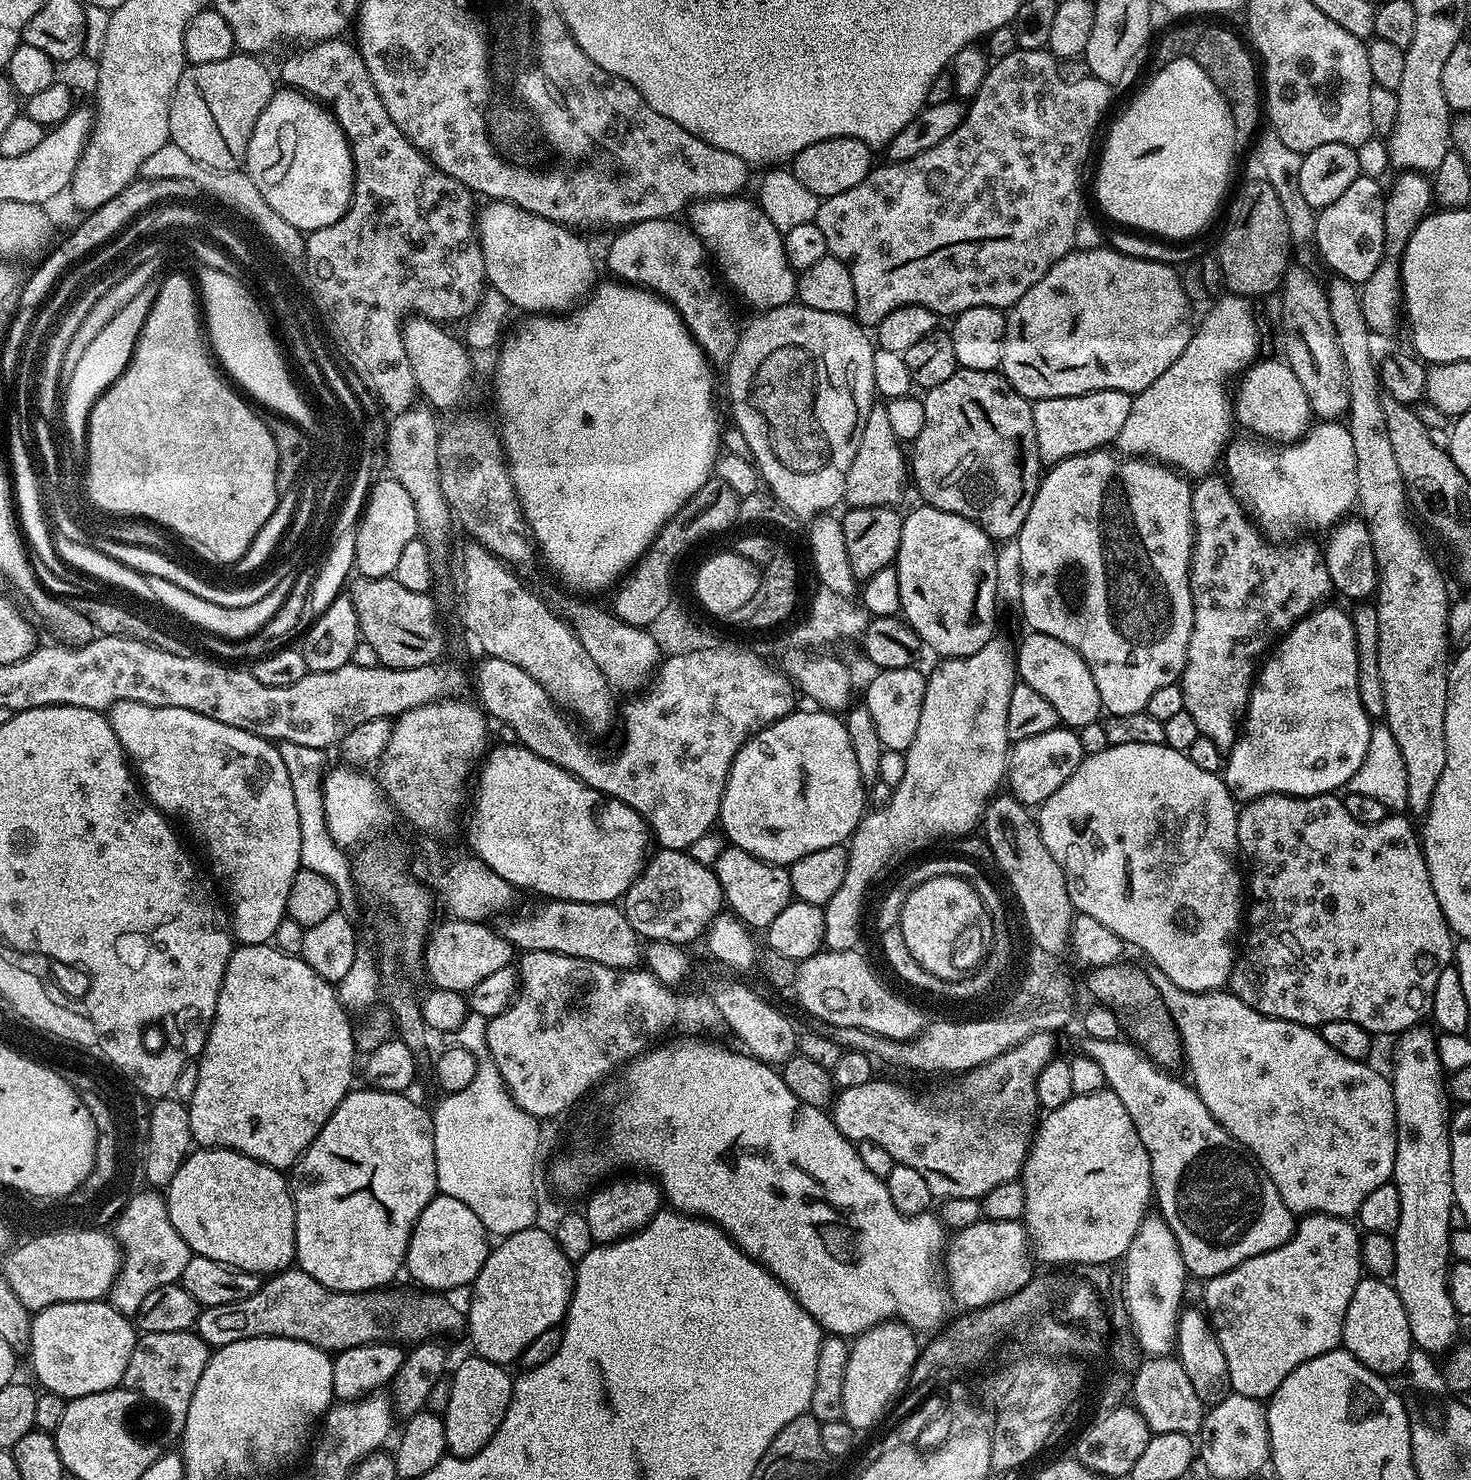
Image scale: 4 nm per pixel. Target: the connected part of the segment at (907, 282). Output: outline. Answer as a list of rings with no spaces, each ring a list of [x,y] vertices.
[[[1017,48],[1014,54],[1006,54],[1006,58],[995,61],[989,67],[988,77],[982,82],[982,86],[971,97],[967,105],[964,121],[950,134],[950,138],[942,138],[938,146],[930,146],[922,154],[918,154],[909,160],[884,162],[884,165],[873,167],[871,172],[858,182],[858,186],[850,186],[850,190],[842,190],[842,194],[823,197],[820,201],[820,209],[814,223],[822,235],[826,238],[826,246],[829,253],[848,265],[850,278],[854,278],[854,298],[856,299],[855,319],[864,326],[875,326],[886,318],[894,310],[902,306],[917,304],[923,308],[929,308],[932,312],[943,314],[952,312],[959,314],[974,306],[986,306],[987,308],[1011,309],[1013,304],[1047,274],[1055,264],[1067,256],[1076,248],[1074,242],[1074,230],[1082,219],[1080,212],[1080,163],[1088,156],[1092,148],[1092,135],[1112,100],[1113,85],[1097,80],[1095,76],[1085,75],[1085,80],[1076,80],[1071,84],[1060,73],[1061,65],[1057,57],[1051,52],[1039,48],[1038,50],[1026,50]]]

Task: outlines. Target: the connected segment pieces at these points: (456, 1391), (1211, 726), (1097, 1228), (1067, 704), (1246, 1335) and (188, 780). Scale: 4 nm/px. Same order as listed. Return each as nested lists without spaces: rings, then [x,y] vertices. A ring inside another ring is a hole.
[[[475,1354],[469,1357],[457,1366],[456,1373],[451,1373],[450,1406],[442,1413],[448,1452],[461,1458],[478,1454],[488,1445],[512,1401],[513,1377],[508,1376],[509,1369]]]
[[[1216,475],[1203,477],[1192,490],[1194,535],[1188,581],[1192,591],[1194,618],[1186,667],[1178,683],[1184,695],[1184,711],[1190,714],[1190,718],[1194,718],[1194,726],[1198,726],[1200,735],[1210,738],[1210,742],[1214,742],[1214,746],[1221,750],[1228,750],[1236,741],[1248,706],[1254,677],[1258,672],[1256,659],[1264,651],[1267,653],[1313,609],[1323,605],[1327,601],[1324,599],[1333,595],[1334,589],[1319,543],[1292,544],[1289,548],[1279,548],[1264,540],[1263,534],[1252,525],[1253,517],[1244,513],[1245,505],[1238,499],[1233,485],[1223,475]]]
[[[1107,1090],[1081,1096],[1074,1095],[1070,1098],[1070,1102],[1051,1109],[1045,1116],[1048,1117],[1045,1120],[1043,1117],[1035,1129],[1032,1146],[1028,1149],[1028,1156],[1024,1159],[1018,1177],[1020,1189],[1024,1192],[1022,1223],[1035,1259],[1037,1261],[1039,1261],[1038,1259],[1045,1260],[1048,1264],[1108,1264],[1111,1260],[1119,1261],[1130,1246],[1131,1239],[1134,1238],[1135,1232],[1148,1210],[1146,1208],[1148,1204],[1150,1206],[1150,1201],[1154,1196],[1150,1154],[1146,1150],[1146,1146],[1142,1146],[1142,1138],[1138,1138],[1138,1130],[1134,1130],[1134,1122],[1130,1122],[1130,1114],[1126,1114],[1126,1106],[1122,1106],[1122,1098],[1118,1098],[1118,1094]]]
[[[1029,631],[1028,637],[1016,648],[1016,671],[1019,679],[1026,686],[1038,690],[1054,711],[1058,713],[1061,725],[1073,730],[1082,726],[1090,726],[1101,719],[1102,709],[1098,686],[1094,686],[1094,677],[1090,675],[1090,666],[1082,662],[1082,654],[1078,650],[1070,650],[1066,642],[1058,642],[1058,638],[1050,638],[1050,634]]]
[[[1308,1214],[1297,1223],[1296,1231],[1282,1246],[1278,1246],[1266,1254],[1258,1254],[1254,1258],[1234,1266],[1228,1272],[1207,1277],[1202,1288],[1202,1301],[1204,1300],[1205,1304],[1203,1304],[1203,1307],[1206,1309],[1208,1323],[1211,1324],[1218,1342],[1222,1346],[1222,1354],[1226,1354],[1226,1366],[1230,1366],[1230,1382],[1232,1383],[1233,1392],[1261,1402],[1267,1401],[1278,1390],[1278,1386],[1282,1386],[1284,1379],[1298,1366],[1310,1362],[1310,1358],[1318,1358],[1327,1352],[1335,1352],[1341,1347],[1344,1338],[1346,1310],[1350,1306],[1350,1298],[1354,1298],[1354,1290],[1362,1278],[1361,1241],[1361,1233],[1351,1219],[1342,1216]]]
[[[119,700],[107,709],[106,715],[114,734],[118,738],[118,742],[124,748],[129,761],[134,765],[135,771],[142,781],[143,791],[151,800],[152,805],[160,809],[165,816],[175,821],[181,829],[184,827],[196,839],[196,844],[204,851],[205,858],[216,867],[217,874],[229,884],[228,896],[232,899],[231,935],[240,944],[269,943],[275,937],[278,926],[286,919],[290,882],[294,882],[294,874],[301,869],[301,831],[298,830],[297,807],[294,804],[294,793],[290,786],[290,777],[286,772],[285,763],[282,762],[277,745],[271,740],[265,740],[263,736],[255,736],[253,732],[247,732],[238,726],[226,726],[226,722],[218,722],[214,718],[203,716],[194,710],[159,708],[142,702],[134,702],[133,700]]]

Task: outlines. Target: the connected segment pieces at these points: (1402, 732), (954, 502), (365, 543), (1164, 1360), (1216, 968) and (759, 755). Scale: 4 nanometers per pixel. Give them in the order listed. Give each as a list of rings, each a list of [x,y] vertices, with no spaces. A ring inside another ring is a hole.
[[[1333,275],[1331,279],[1326,284],[1330,319],[1349,382],[1346,427],[1354,441],[1356,504],[1360,508],[1359,515],[1368,523],[1376,559],[1378,579],[1374,603],[1378,610],[1378,670],[1382,674],[1384,691],[1383,719],[1390,734],[1394,734],[1394,742],[1398,742],[1398,750],[1402,750],[1402,762],[1406,762],[1407,811],[1420,818],[1427,813],[1434,786],[1438,786],[1438,778],[1442,778],[1446,766],[1444,727],[1450,671],[1450,595],[1439,566],[1432,561],[1419,530],[1412,525],[1408,491],[1404,488],[1402,470],[1398,470],[1386,431],[1385,393],[1380,386],[1378,356],[1372,353],[1374,335],[1362,314],[1360,288],[1341,276]]]
[[[957,367],[954,374],[950,374],[950,378],[946,378],[946,382],[942,382],[942,386],[934,386],[927,389],[923,393],[922,399],[924,401],[924,409],[926,410],[926,426],[922,426],[922,434],[918,434],[918,438],[911,441],[910,448],[912,448],[912,456],[910,452],[910,480],[911,483],[916,483],[916,488],[920,491],[920,496],[925,505],[937,508],[938,510],[946,510],[950,514],[958,514],[962,518],[966,518],[970,522],[974,522],[979,526],[984,533],[988,535],[993,542],[1001,542],[1000,540],[1008,540],[1011,538],[1019,537],[1022,526],[1026,522],[1026,514],[1030,514],[1030,506],[1034,502],[1036,492],[1040,489],[1040,481],[1042,479],[1042,465],[1040,463],[1040,455],[1038,454],[1038,438],[1036,437],[1036,431],[1034,430],[1034,414],[1032,413],[1032,404],[1021,392],[1016,392],[1012,389],[1012,383],[1007,380],[999,371],[983,372],[982,370],[970,370],[969,368]]]
[[[377,479],[368,493],[367,503],[356,526],[357,548],[355,571],[366,578],[382,578],[392,575],[402,550],[411,540],[417,539],[420,527],[414,498],[394,479]]]
[[[1167,1354],[1145,1360],[1130,1380],[1131,1403],[1140,1411],[1142,1418],[1146,1418],[1146,1426],[1153,1434],[1169,1432],[1195,1437],[1204,1421],[1206,1406],[1198,1394],[1194,1394],[1194,1385],[1190,1378],[1186,1378],[1186,1370],[1182,1370],[1179,1359]]]
[[[1127,744],[1126,746],[1111,745],[1102,754],[1085,756],[1080,765],[1046,798],[1038,808],[1038,823],[1040,837],[1046,842],[1046,850],[1054,854],[1058,866],[1062,866],[1064,877],[1068,880],[1068,893],[1073,909],[1081,916],[1098,918],[1102,926],[1110,926],[1118,938],[1124,940],[1125,945],[1141,948],[1149,957],[1151,964],[1158,966],[1174,986],[1182,986],[1182,990],[1191,992],[1214,992],[1223,989],[1228,982],[1228,975],[1232,972],[1233,963],[1238,955],[1238,933],[1242,928],[1242,904],[1240,908],[1240,892],[1242,896],[1242,876],[1236,869],[1236,856],[1240,852],[1238,842],[1238,804],[1234,793],[1225,784],[1223,775],[1201,770],[1190,762],[1187,754],[1169,748],[1167,744]]]
[[[794,710],[789,716],[775,720],[749,736],[730,766],[720,803],[718,828],[727,843],[771,864],[790,866],[798,858],[814,854],[814,850],[844,844],[866,815],[866,789],[845,721],[839,715],[823,710],[800,711]]]

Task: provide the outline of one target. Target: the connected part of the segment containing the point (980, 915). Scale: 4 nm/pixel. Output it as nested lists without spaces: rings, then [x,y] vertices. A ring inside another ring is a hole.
[[[944,876],[930,878],[928,884],[920,885],[914,890],[908,898],[906,898],[904,909],[901,912],[898,921],[898,927],[902,938],[906,938],[906,947],[910,949],[910,954],[914,954],[914,962],[918,962],[922,966],[922,970],[930,976],[937,976],[943,980],[959,980],[967,977],[977,966],[981,965],[986,955],[986,949],[989,947],[992,938],[991,918],[986,914],[983,901],[977,899],[974,891],[970,890],[967,883],[962,882],[958,876]]]

